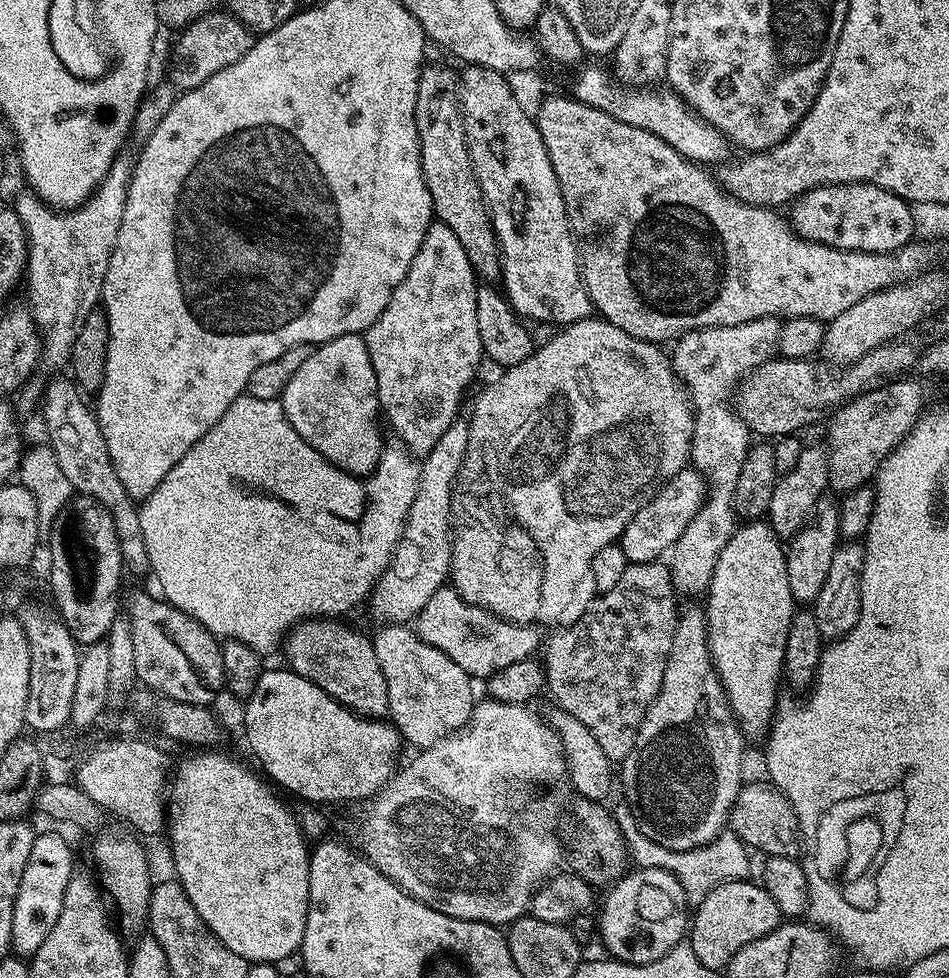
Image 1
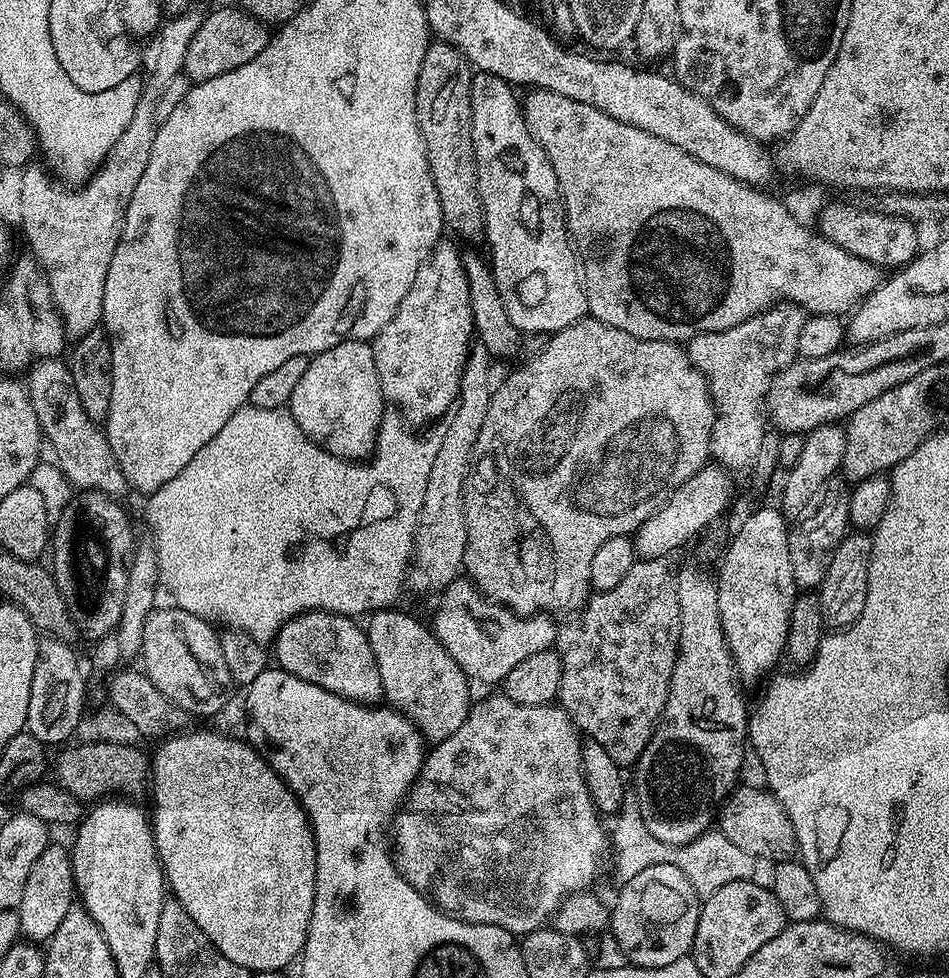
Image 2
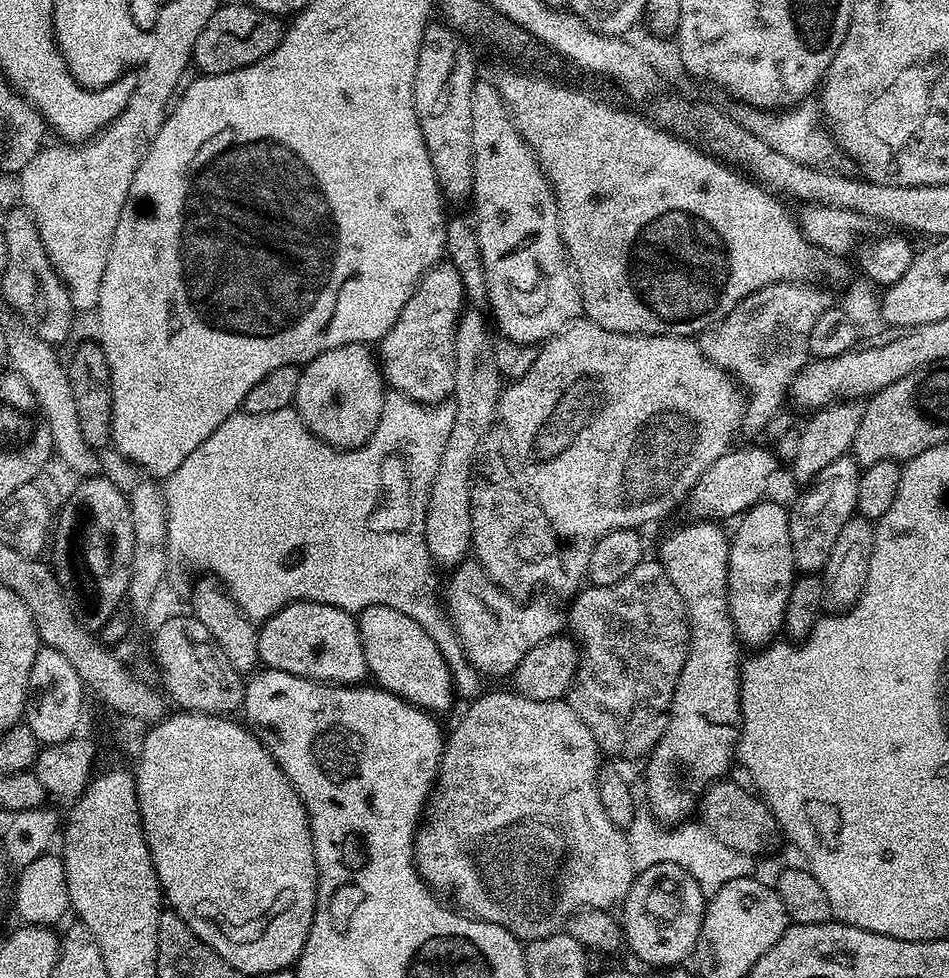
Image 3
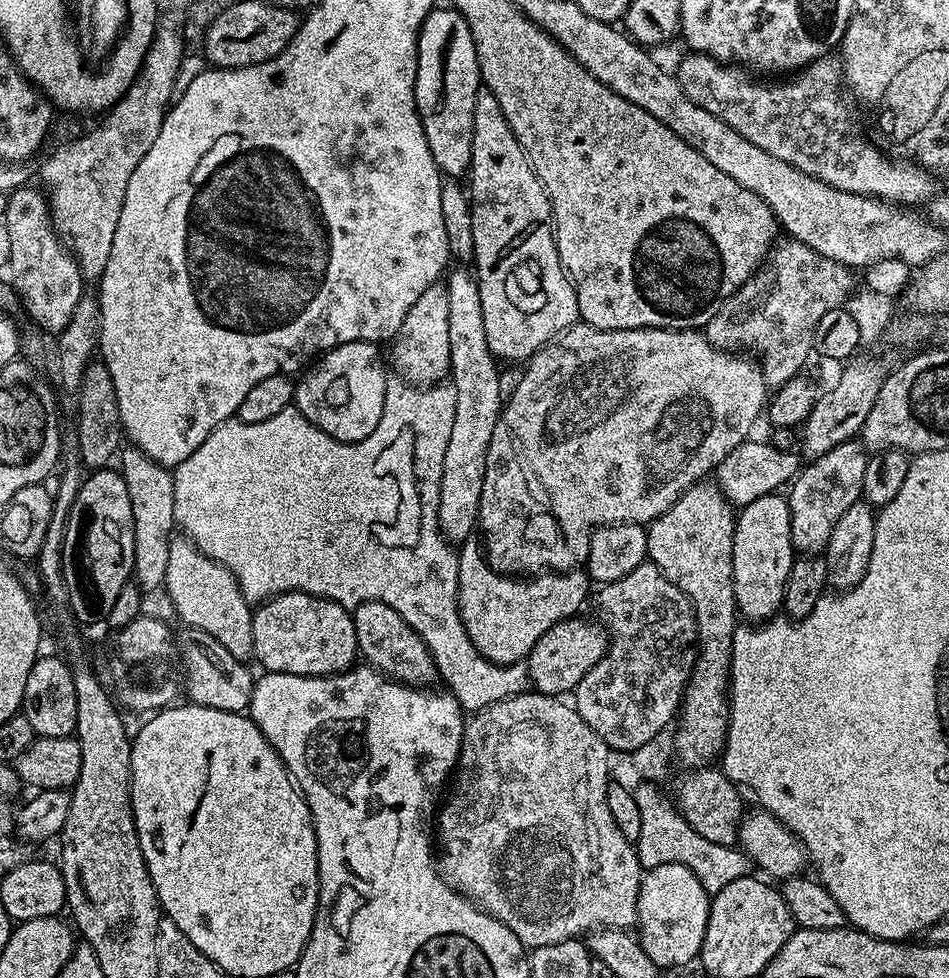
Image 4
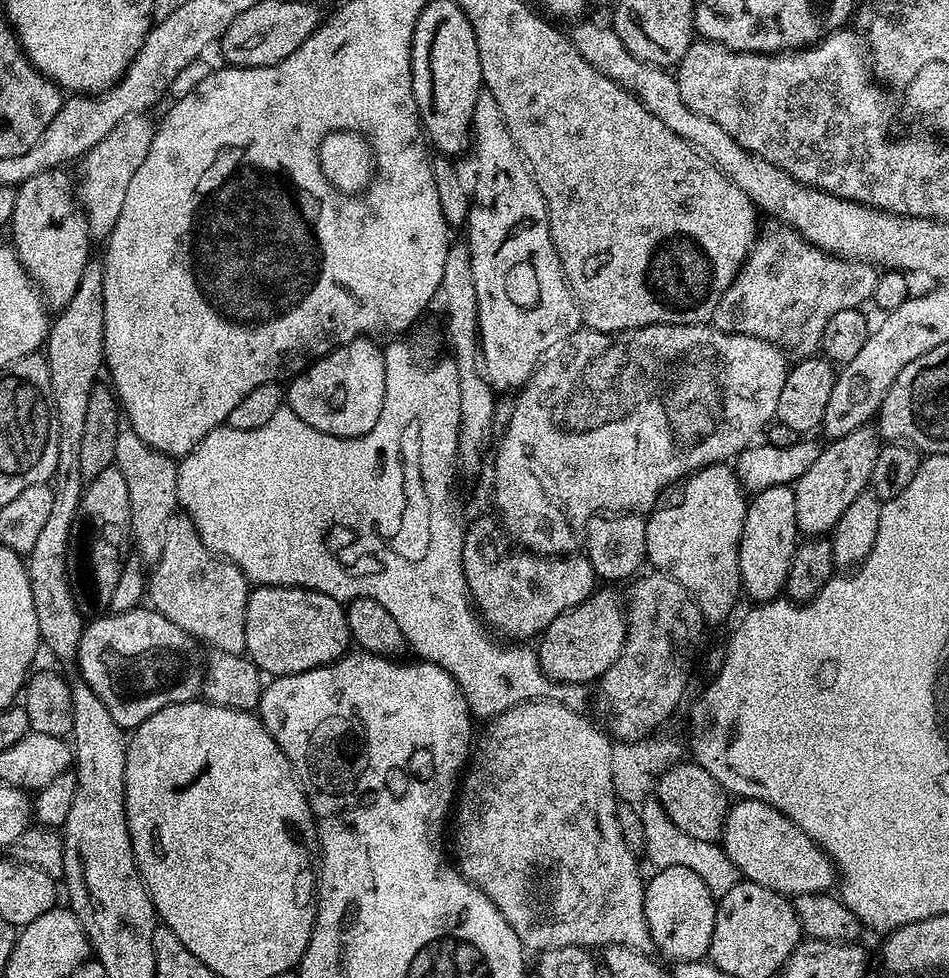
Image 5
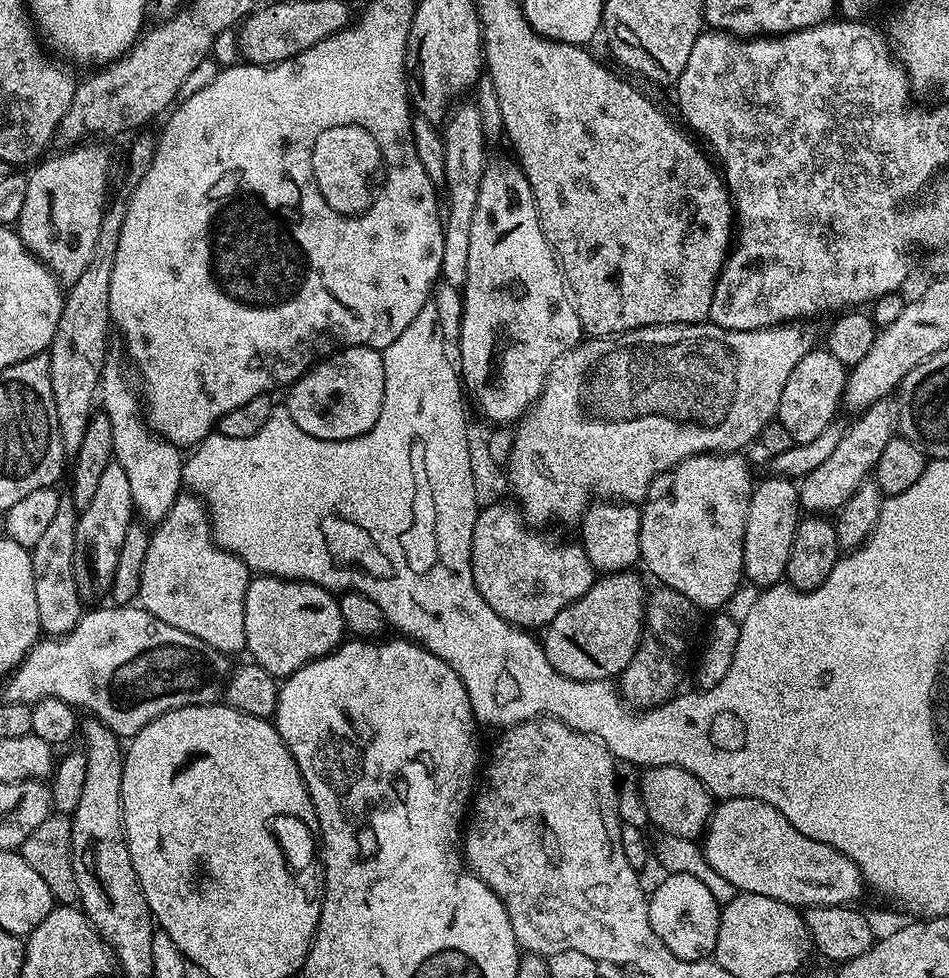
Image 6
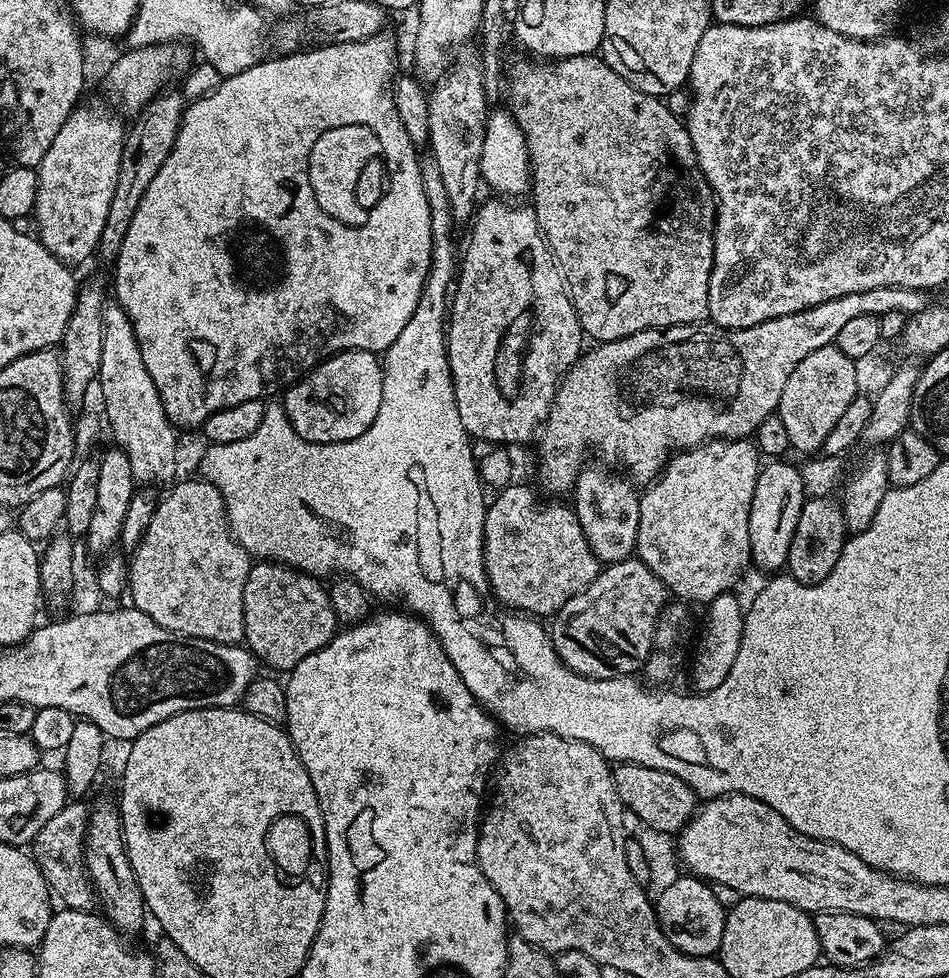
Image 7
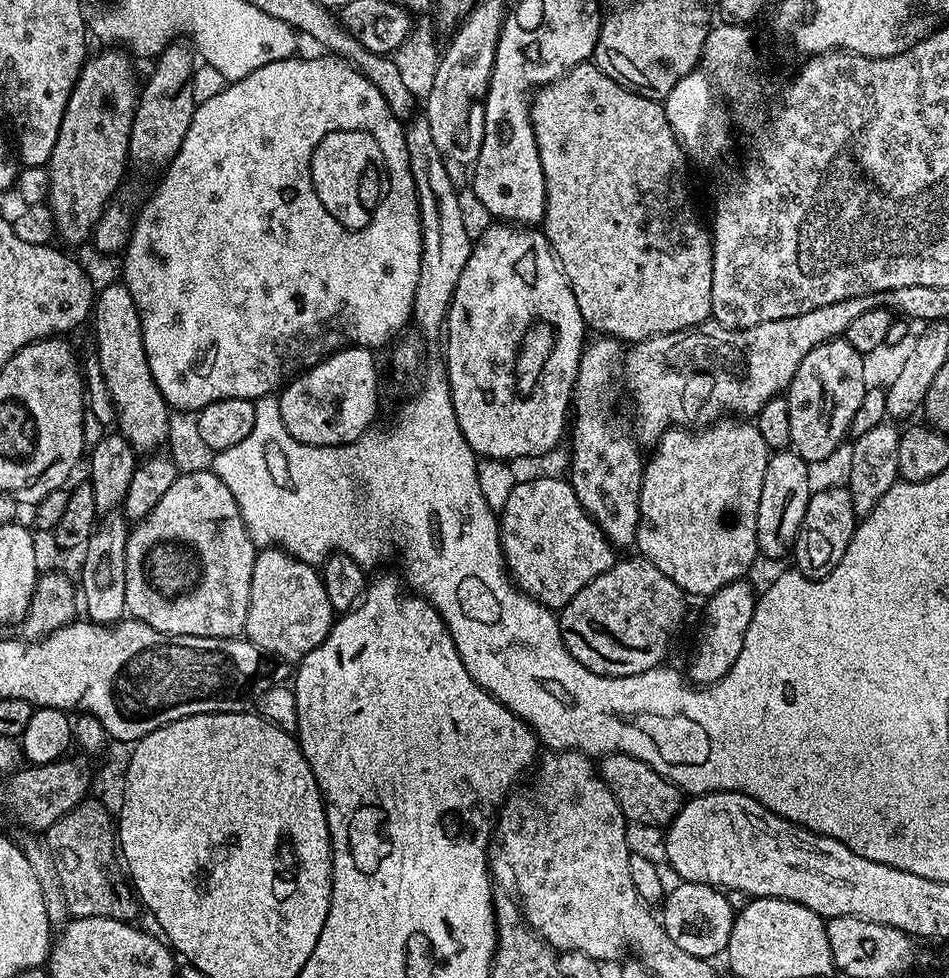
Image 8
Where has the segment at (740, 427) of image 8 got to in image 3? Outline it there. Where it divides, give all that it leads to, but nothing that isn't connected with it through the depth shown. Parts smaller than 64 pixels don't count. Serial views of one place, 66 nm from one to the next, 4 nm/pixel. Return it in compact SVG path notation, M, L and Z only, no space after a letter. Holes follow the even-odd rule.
M693 519L692 524L676 528L660 544L658 559L664 565L674 590L684 599L688 609L688 653L674 690L672 710L662 738L652 747L644 768L644 788L648 791L647 807L665 826L675 826L693 819L708 787L729 775L728 767L737 759L740 742L740 656L741 641L728 605L728 549L730 536L719 523Z

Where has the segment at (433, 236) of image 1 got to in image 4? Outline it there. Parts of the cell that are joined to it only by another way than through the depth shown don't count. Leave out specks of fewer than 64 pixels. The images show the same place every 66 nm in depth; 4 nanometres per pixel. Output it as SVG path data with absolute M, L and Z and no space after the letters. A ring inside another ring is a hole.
M443 283L431 284L406 314L406 322L391 341L395 371L410 384L427 386L443 381L452 371L450 366L450 302Z

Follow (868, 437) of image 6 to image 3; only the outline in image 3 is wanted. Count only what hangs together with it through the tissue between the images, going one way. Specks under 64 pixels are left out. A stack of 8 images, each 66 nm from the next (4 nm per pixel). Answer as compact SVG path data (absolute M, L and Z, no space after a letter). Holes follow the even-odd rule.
M851 455L834 458L826 470L822 470L816 479L807 485L808 488L788 508L788 529L790 530L790 546L792 547L793 565L804 574L823 573L826 558L830 558L830 550L838 533L851 516L857 515L858 482L861 465Z

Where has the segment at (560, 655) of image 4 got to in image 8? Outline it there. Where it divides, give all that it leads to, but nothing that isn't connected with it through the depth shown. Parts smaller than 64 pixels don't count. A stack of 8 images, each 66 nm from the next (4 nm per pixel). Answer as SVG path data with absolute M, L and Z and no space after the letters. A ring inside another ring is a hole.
M633 554L629 560L617 559L610 570L598 574L598 578L594 578L586 587L578 590L574 598L570 598L565 608L559 609L560 637L566 650L570 650L570 654L574 654L574 658L578 658L578 662L582 662L582 666L586 666L586 670L594 674L642 674L665 663L664 655L668 652L668 643L684 620L684 600L686 601L686 593L674 582L670 582L670 578L666 578L666 574L658 570L658 566L639 554Z

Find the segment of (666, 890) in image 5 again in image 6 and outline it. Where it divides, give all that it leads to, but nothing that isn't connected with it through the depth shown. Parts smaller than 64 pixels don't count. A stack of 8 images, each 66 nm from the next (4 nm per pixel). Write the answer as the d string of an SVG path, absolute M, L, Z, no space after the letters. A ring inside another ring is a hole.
M681 872L668 875L662 886L648 896L650 926L654 926L654 934L666 942L670 954L678 954L683 960L703 960L715 953L721 907L714 894L710 894L694 874Z

